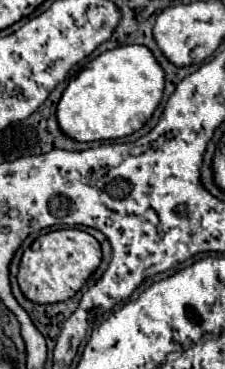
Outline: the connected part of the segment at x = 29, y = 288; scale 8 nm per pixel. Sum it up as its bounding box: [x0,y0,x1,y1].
[17,229,101,303]

